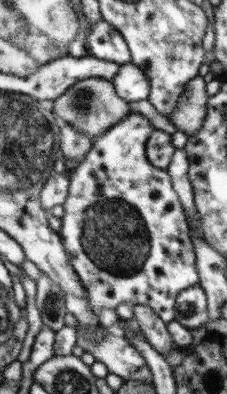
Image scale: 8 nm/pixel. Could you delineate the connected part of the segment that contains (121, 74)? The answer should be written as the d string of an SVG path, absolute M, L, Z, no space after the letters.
M132 63L121 65L112 83L116 92L128 102L147 99L150 93L149 77Z

